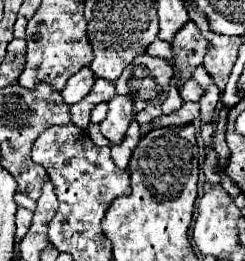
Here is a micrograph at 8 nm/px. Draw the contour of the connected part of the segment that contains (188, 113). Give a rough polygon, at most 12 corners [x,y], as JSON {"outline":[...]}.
{"outline":[[183,102],[177,112],[159,116],[151,126],[187,124],[199,116],[199,104]]}

